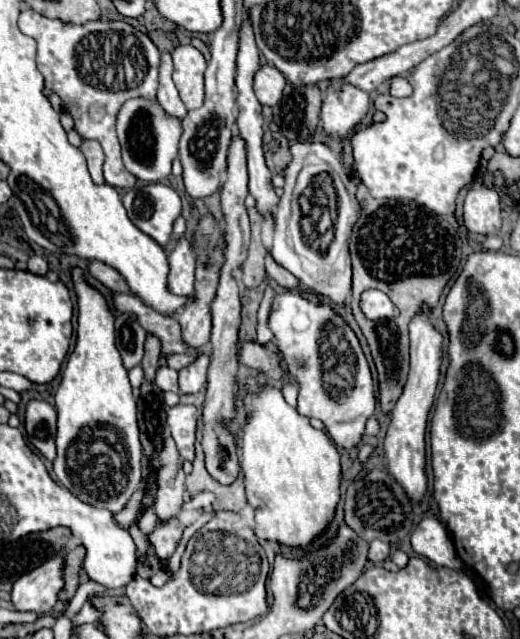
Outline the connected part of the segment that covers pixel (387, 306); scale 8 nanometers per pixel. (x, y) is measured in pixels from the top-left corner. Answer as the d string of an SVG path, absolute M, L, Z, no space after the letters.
M368 289L362 293L360 307L368 319L388 319L388 315L398 315L398 307L390 297L378 289Z

